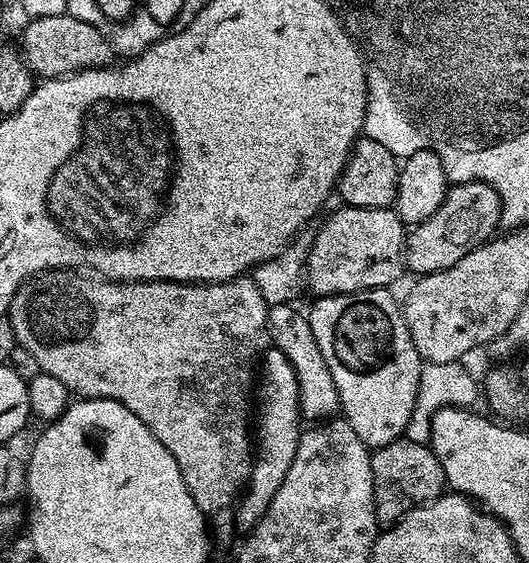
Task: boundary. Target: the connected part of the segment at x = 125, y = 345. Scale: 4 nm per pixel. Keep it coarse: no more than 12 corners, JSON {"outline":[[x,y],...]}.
{"outline":[[91,277],[40,372],[139,415],[212,515],[251,464],[267,306]]}

